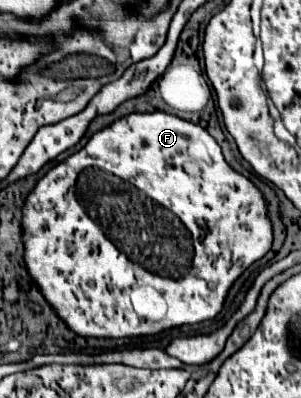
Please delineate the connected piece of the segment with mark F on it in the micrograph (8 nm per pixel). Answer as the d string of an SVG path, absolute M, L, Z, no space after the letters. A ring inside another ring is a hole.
M164 112L128 114L116 120L114 124L110 124L108 128L96 132L80 152L62 160L36 184L22 212L24 212L22 226L24 226L24 244L26 244L24 260L28 266L28 272L32 274L40 290L44 290L44 296L50 300L50 304L56 308L58 316L68 324L68 328L72 328L80 336L94 336L94 338L152 336L174 326L196 324L196 322L214 318L222 308L228 286L252 262L260 260L272 246L272 226L266 216L266 202L262 198L262 192L248 178L244 178L242 174L238 174L236 170L228 166L228 162L222 156L220 146L204 128L200 128L198 124L186 122L182 118L164 114ZM186 164L196 166L198 172L196 174L188 172L184 168Z

